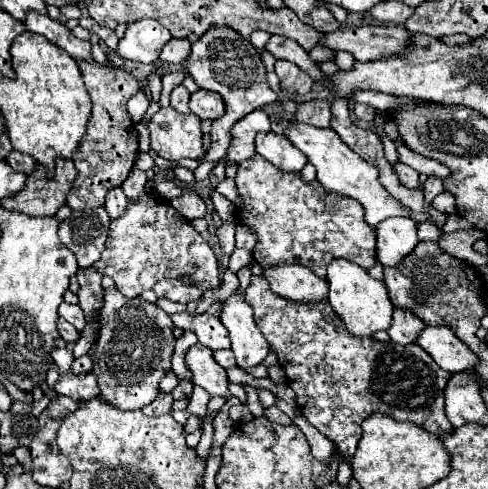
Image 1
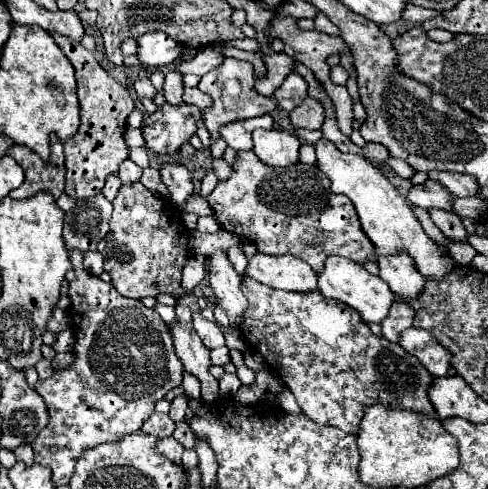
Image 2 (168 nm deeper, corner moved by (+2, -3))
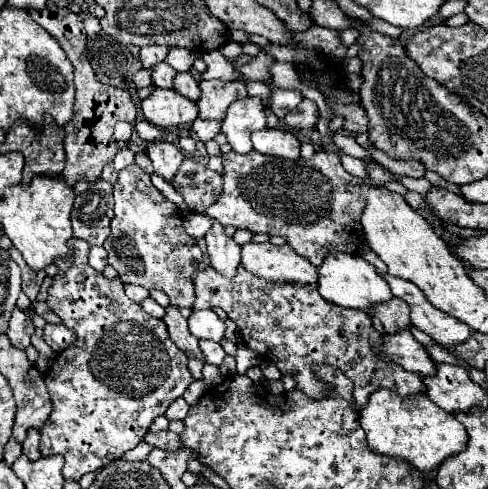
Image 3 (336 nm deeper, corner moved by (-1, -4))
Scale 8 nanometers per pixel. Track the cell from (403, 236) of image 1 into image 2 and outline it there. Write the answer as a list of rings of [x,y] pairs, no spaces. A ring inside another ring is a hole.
[[[392,255],[392,257],[378,257],[380,277],[390,285],[390,291],[396,297],[418,299],[424,289],[424,279],[416,275],[416,267],[408,255]]]

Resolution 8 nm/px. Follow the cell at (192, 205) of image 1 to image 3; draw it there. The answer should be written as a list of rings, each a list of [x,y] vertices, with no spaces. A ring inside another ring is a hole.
[[[155,142],[147,148],[147,154],[153,162],[155,174],[161,176],[167,184],[175,178],[175,172],[179,172],[179,164],[183,164],[183,152],[181,148],[169,144],[169,142]]]

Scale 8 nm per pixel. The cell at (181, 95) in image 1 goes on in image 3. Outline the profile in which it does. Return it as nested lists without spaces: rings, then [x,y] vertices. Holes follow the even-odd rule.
[[[159,62],[151,68],[151,78],[153,78],[153,84],[159,86],[159,88],[167,88],[167,90],[173,90],[173,78],[175,78],[175,70],[165,64],[165,62]]]

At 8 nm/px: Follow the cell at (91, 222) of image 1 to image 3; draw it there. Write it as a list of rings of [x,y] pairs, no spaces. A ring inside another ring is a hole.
[[[97,180],[87,192],[75,198],[71,224],[75,238],[83,238],[93,246],[101,246],[109,236],[109,222],[113,216],[111,184]]]

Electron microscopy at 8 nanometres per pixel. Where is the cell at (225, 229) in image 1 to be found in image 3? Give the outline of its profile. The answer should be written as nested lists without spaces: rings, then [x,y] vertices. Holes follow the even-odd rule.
[[[189,212],[185,216],[185,230],[197,240],[201,240],[207,234],[211,224],[213,224],[213,220],[207,218],[205,214],[199,214],[199,212]]]

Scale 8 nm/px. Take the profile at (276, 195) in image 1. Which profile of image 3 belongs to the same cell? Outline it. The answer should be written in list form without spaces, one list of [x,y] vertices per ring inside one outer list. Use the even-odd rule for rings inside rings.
[[[231,150],[229,154],[223,154],[223,166],[223,192],[219,200],[211,204],[211,208],[207,208],[207,216],[219,220],[223,226],[233,226],[237,230],[245,228],[249,232],[263,232],[269,236],[281,236],[297,254],[305,256],[315,266],[319,266],[325,260],[325,256],[335,252],[357,254],[361,244],[365,242],[359,222],[365,204],[347,192],[347,184],[357,178],[341,166],[341,160],[335,152],[319,150],[311,158],[283,160],[273,156],[261,156],[255,150],[249,154],[237,154]]]

